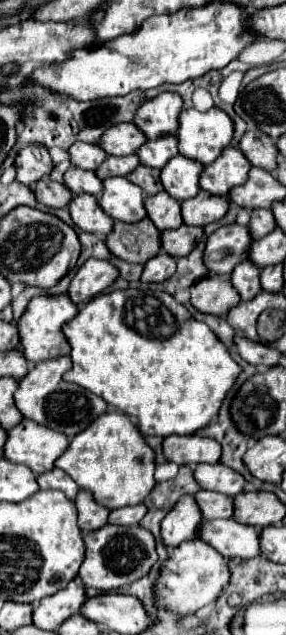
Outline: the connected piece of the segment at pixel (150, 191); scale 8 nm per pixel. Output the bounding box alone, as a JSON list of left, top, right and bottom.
[128,165,164,195]

